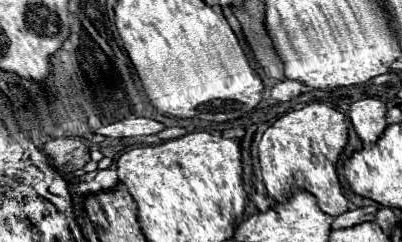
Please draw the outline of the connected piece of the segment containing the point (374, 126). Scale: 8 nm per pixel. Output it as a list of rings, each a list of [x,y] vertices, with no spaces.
[[[362,98],[350,106],[350,120],[364,148],[370,148],[386,128],[386,104],[378,98]]]

